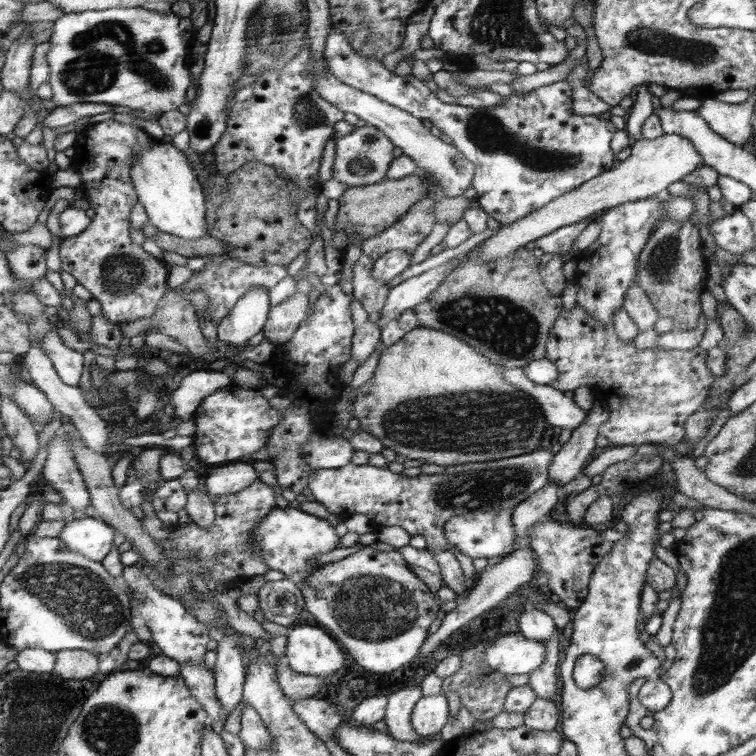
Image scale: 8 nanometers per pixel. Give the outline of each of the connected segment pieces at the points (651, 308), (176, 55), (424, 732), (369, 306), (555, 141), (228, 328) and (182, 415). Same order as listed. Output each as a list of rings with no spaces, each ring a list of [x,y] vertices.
[[[638,279],[633,280],[631,287],[626,291],[624,310],[633,318],[639,326],[639,332],[654,327],[654,323],[660,313],[656,310],[656,305],[638,284]]]
[[[110,8],[106,11],[85,11],[64,14],[62,18],[54,21],[54,27],[51,37],[48,39],[51,42],[51,50],[47,55],[46,60],[49,62],[50,78],[48,83],[52,87],[53,95],[51,98],[59,105],[66,106],[69,104],[87,102],[112,104],[120,106],[128,106],[132,110],[146,112],[146,114],[156,114],[156,112],[168,112],[176,110],[180,105],[186,106],[186,92],[188,88],[194,84],[190,78],[190,56],[186,54],[188,50],[188,40],[194,38],[194,26],[190,22],[190,18],[180,18],[171,10],[171,14],[160,14],[158,12],[144,10],[144,8]]]
[[[443,695],[426,696],[414,705],[411,714],[413,729],[422,737],[436,736],[450,719],[447,698]]]
[[[362,254],[354,264],[352,279],[353,295],[362,302],[369,314],[369,320],[378,322],[380,315],[384,315],[384,306],[389,296],[390,289],[383,280],[371,277],[373,261],[370,255]]]
[[[333,24],[325,40],[323,55],[326,58],[327,70],[338,78],[339,82],[378,97],[416,118],[422,120],[426,118],[447,134],[452,139],[452,145],[474,163],[475,173],[471,185],[476,190],[477,202],[481,210],[489,218],[494,218],[499,226],[516,222],[533,211],[546,207],[546,204],[552,200],[573,191],[587,180],[597,178],[598,175],[609,171],[616,161],[611,149],[611,138],[617,131],[616,127],[610,120],[596,115],[576,114],[572,106],[573,88],[566,79],[537,88],[526,93],[526,97],[505,96],[501,104],[492,108],[474,108],[458,105],[455,102],[443,102],[443,98],[432,93],[425,82],[413,75],[397,76],[395,73],[390,73],[378,58],[360,56],[354,52],[347,38],[333,28]]]
[[[253,288],[221,320],[217,326],[217,340],[236,347],[263,331],[270,308],[265,288]]]
[[[198,369],[184,376],[180,386],[172,392],[169,404],[174,407],[174,415],[182,421],[190,421],[198,405],[221,388],[233,384],[228,373],[208,369]]]

